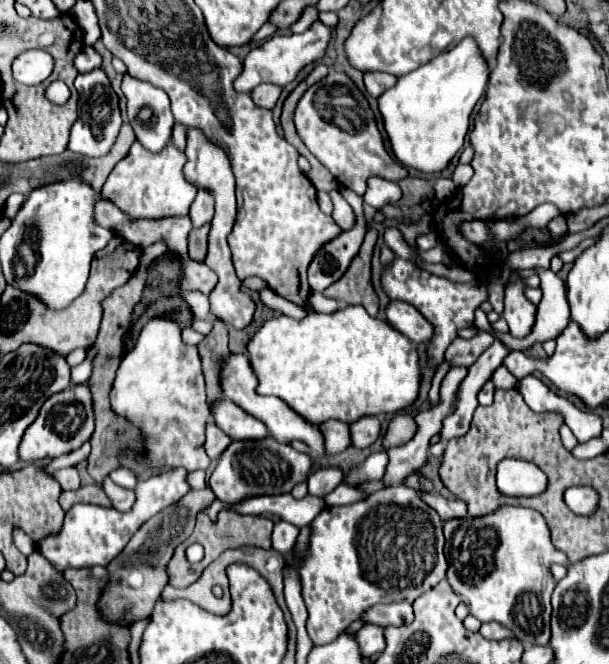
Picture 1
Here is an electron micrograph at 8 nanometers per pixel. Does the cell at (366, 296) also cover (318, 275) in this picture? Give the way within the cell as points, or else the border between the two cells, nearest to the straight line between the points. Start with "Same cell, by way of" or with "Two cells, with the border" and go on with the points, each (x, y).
Two cells, with the border (323, 292), (332, 283), (337, 283), (338, 279), (342, 278), (342, 275), (345, 275), (352, 259), (358, 254), (364, 242), (368, 223)

